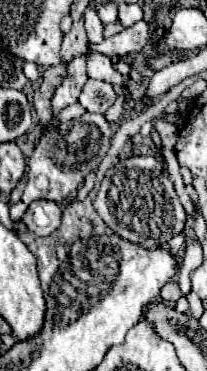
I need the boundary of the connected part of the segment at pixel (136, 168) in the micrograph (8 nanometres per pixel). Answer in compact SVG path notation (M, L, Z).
M148 155L120 159L108 169L96 193L94 209L112 233L148 249L164 245L174 235L180 235L188 219L162 161Z

